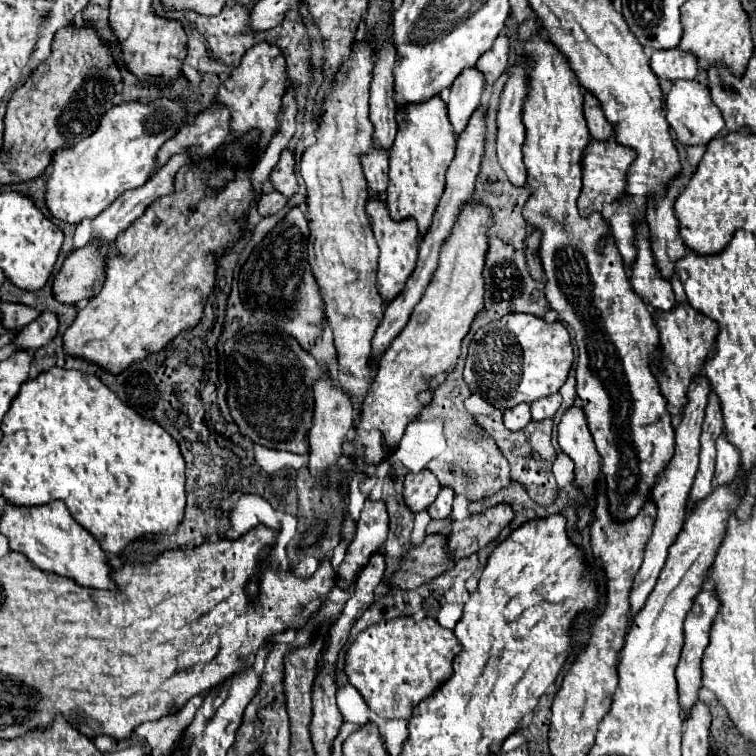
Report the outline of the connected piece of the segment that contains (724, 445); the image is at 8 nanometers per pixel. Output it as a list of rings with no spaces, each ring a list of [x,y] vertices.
[[[724,434],[716,440],[716,448],[718,448],[718,460],[716,460],[714,484],[728,484],[738,474],[740,450],[734,444],[730,444]]]

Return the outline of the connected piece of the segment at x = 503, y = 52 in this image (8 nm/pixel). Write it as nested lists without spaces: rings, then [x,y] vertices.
[[[500,34],[494,40],[494,46],[488,52],[484,52],[480,56],[480,60],[476,62],[478,70],[482,70],[484,76],[486,76],[486,84],[494,84],[498,80],[498,76],[506,70],[506,66],[508,66],[508,48],[510,48],[508,36]]]

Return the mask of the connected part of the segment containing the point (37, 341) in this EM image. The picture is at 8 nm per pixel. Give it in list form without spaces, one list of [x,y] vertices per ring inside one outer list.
[[[42,312],[34,322],[30,322],[18,332],[14,344],[18,348],[34,352],[54,340],[54,336],[58,334],[58,326],[58,316],[54,316],[54,312]]]

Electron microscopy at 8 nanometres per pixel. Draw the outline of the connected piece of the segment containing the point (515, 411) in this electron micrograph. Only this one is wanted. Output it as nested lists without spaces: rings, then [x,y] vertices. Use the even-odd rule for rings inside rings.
[[[512,312],[482,326],[474,334],[468,344],[464,380],[472,394],[482,396],[494,408],[504,410],[504,426],[508,430],[522,430],[532,420],[528,404],[558,392],[568,378],[572,362],[574,352],[562,322],[556,320],[548,324],[538,316]]]

